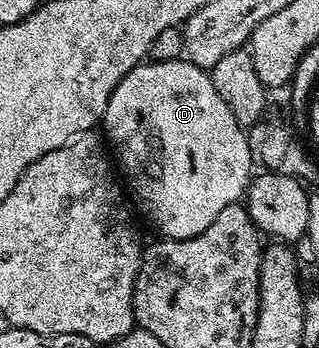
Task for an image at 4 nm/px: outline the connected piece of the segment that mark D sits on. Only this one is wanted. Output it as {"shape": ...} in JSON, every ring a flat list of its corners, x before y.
{"shape":[[148,59,133,67,118,87,114,87,106,103,102,133,114,154,118,169,120,164,122,177,124,172,126,185,128,180,127,188,130,193,132,188,141,211,152,220,153,227,160,232,157,234,164,239,181,241,206,231,206,227,214,223,215,217,225,207,237,204,245,196,248,183,254,176,245,126,236,122,222,95,214,91,209,70,200,69,187,59]]}

